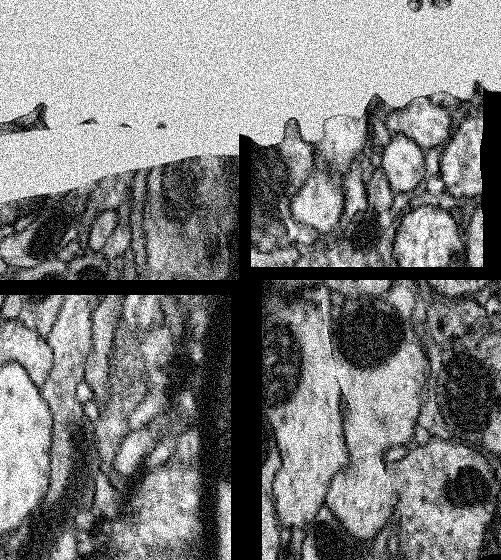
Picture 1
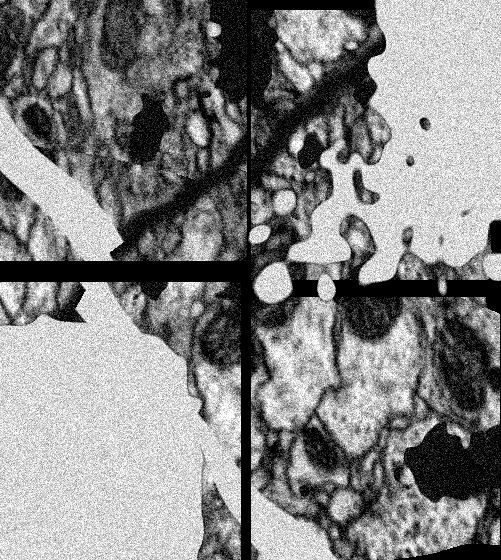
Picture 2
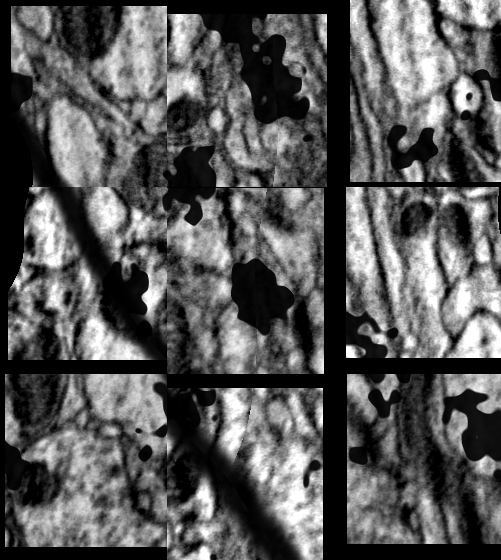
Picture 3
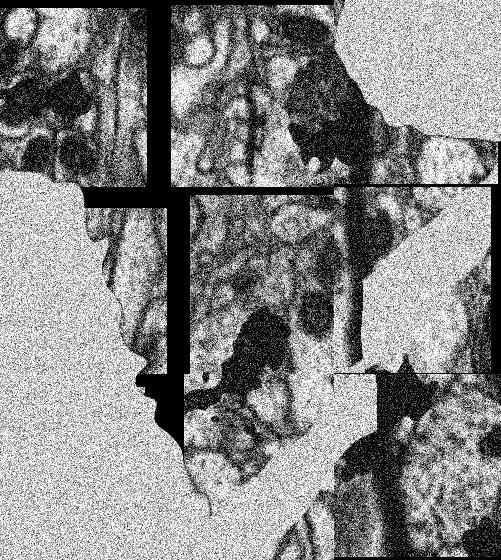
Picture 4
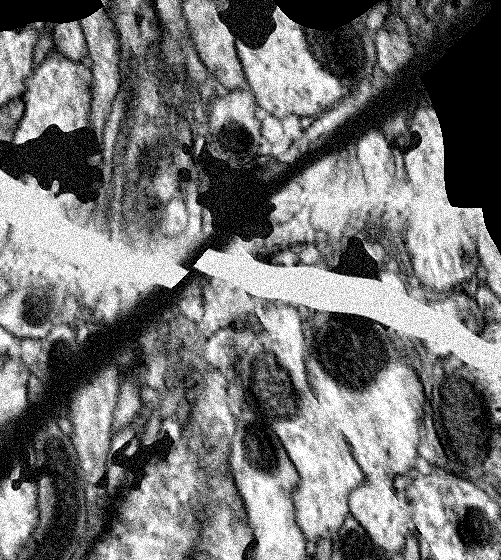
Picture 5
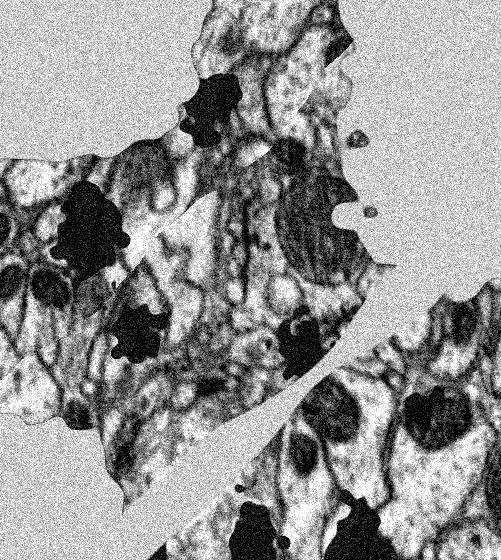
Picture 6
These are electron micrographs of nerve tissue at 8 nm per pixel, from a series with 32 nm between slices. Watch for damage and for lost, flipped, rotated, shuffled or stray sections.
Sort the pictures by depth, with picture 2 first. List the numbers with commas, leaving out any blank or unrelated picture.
2, 1, 3, 5, 4, 6

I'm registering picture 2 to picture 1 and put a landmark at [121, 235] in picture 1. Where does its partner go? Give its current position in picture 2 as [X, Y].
[62, 76]

